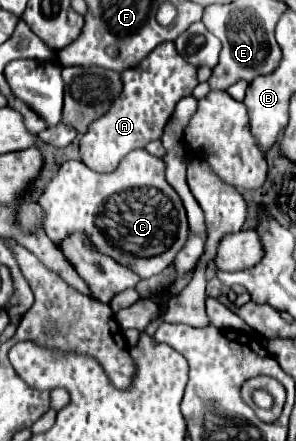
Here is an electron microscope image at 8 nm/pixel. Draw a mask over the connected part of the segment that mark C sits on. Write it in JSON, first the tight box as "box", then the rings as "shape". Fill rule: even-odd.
{"box":[37,150,189,278],"shape":[[[147,150],[129,152],[109,174],[95,172],[81,160],[69,160],[37,202],[45,210],[45,232],[55,246],[73,232],[83,232],[95,250],[131,268],[139,278],[161,274],[189,234],[183,202],[165,180],[165,162]]]}

